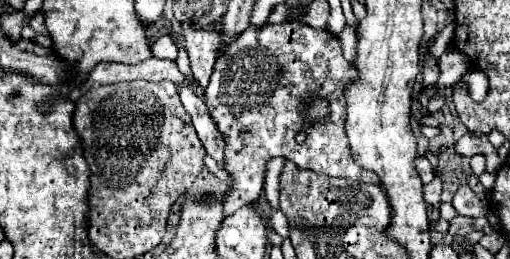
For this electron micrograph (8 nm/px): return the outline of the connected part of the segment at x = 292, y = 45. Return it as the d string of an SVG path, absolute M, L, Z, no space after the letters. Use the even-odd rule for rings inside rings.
M300 22L268 24L262 32L248 28L224 54L218 56L204 104L212 122L224 136L224 168L234 178L224 204L226 216L242 208L246 202L260 198L264 166L274 156L282 156L300 168L322 172L326 176L378 184L374 172L368 174L350 160L346 144L346 100L342 88L350 84L352 76L354 66L342 56L338 38L328 30L318 30ZM316 96L328 102L328 118L322 122L310 122L306 118L306 104ZM302 128L308 134L306 142L296 144L294 136Z

